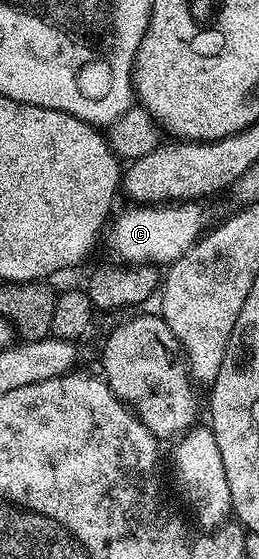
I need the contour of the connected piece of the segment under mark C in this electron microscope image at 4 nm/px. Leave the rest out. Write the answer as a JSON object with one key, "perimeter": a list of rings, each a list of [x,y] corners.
{"perimeter":[[[183,201],[181,203],[163,203],[160,205],[135,204],[134,209],[126,209],[114,221],[114,249],[123,257],[123,262],[133,263],[135,266],[147,264],[153,267],[169,267],[179,261],[202,236],[206,225],[206,213],[199,206],[199,202]]]}

